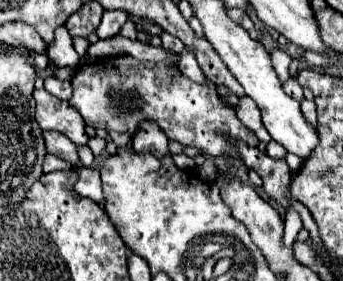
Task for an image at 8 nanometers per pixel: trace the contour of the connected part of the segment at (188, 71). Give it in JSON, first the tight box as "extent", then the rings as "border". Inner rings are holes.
{"extent":[178,52,204,82],"border":[[[182,52],[180,54],[180,62],[178,62],[178,68],[184,72],[184,76],[188,76],[192,82],[204,82],[204,72],[198,68],[198,62],[190,56],[190,52]]]}

